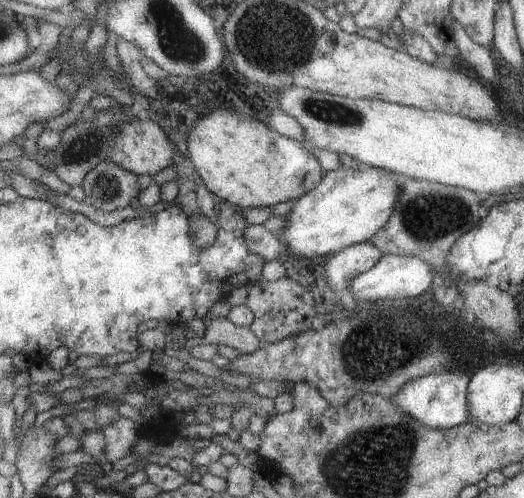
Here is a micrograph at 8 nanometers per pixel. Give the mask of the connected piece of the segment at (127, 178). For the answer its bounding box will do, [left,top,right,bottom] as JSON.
[80,160,138,212]

